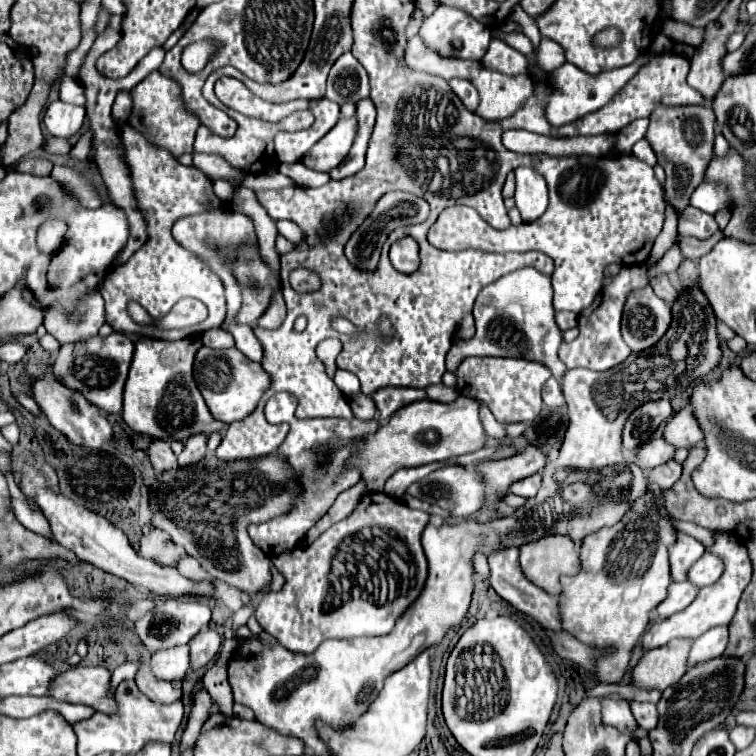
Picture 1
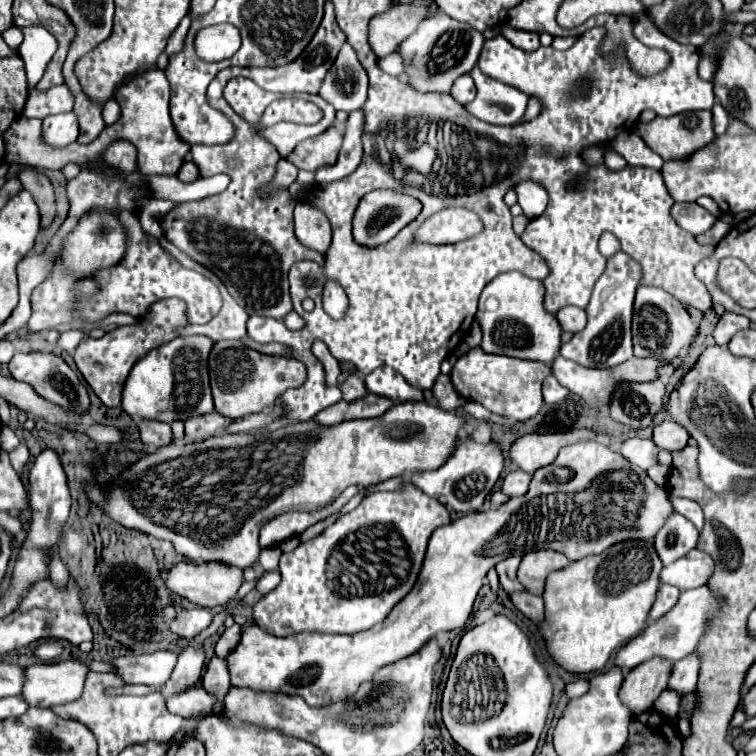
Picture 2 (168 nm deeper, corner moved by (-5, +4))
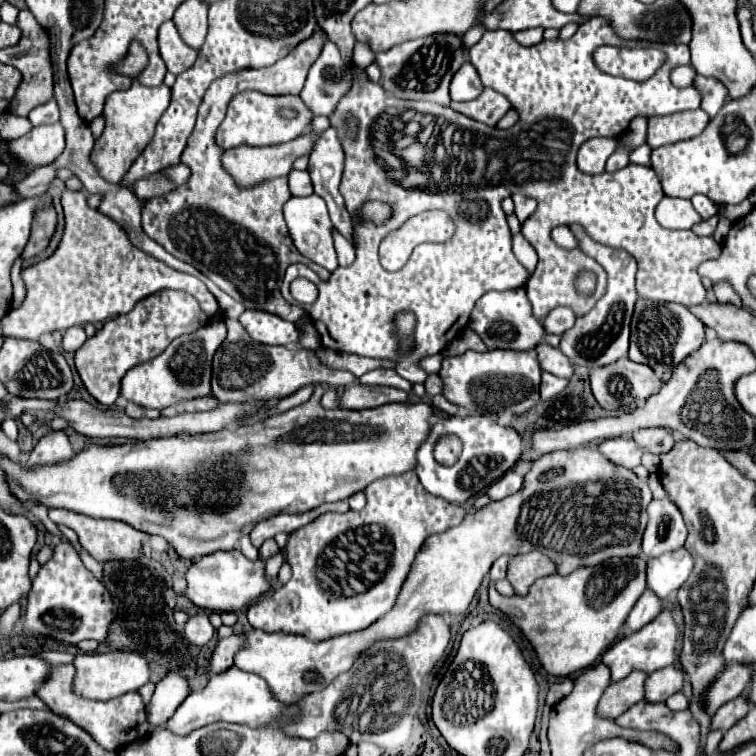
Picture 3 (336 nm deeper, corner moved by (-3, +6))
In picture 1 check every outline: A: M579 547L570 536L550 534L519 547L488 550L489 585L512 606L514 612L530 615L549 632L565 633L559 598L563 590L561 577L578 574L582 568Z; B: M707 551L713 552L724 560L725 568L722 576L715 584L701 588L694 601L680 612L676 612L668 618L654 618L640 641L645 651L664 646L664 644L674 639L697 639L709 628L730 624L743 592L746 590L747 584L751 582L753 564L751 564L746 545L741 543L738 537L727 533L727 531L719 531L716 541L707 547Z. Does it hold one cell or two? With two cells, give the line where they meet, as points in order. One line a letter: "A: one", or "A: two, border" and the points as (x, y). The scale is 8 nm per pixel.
A: two, border (519, 547), (518, 561), (521, 572), (550, 594), (558, 596)
B: one

